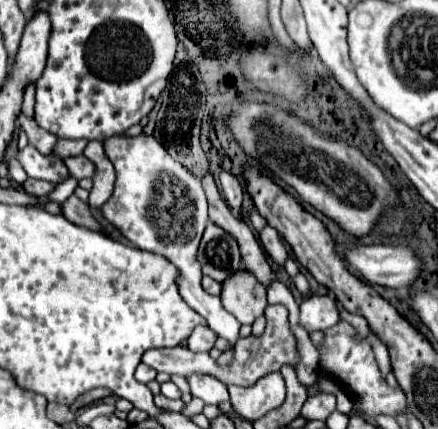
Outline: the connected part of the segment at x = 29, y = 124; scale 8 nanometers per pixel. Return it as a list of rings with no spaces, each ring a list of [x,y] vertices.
[[[23,112],[17,116],[17,122],[19,122],[19,126],[25,130],[31,146],[35,146],[35,148],[37,148],[39,152],[43,152],[45,156],[47,156],[47,154],[49,154],[49,156],[57,156],[57,154],[55,154],[55,146],[57,146],[57,140],[59,140],[57,136],[53,136],[53,134],[49,134],[47,130],[39,128],[39,124],[35,122],[35,118],[25,116]]]

